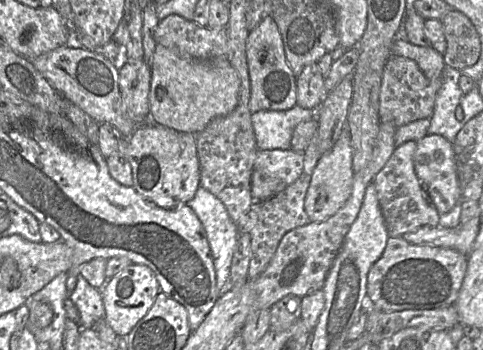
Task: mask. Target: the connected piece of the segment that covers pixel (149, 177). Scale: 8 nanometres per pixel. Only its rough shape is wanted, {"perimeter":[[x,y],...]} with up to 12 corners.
{"perimeter":[[149,122],[126,138],[133,187],[156,205],[200,187],[196,134]]}

